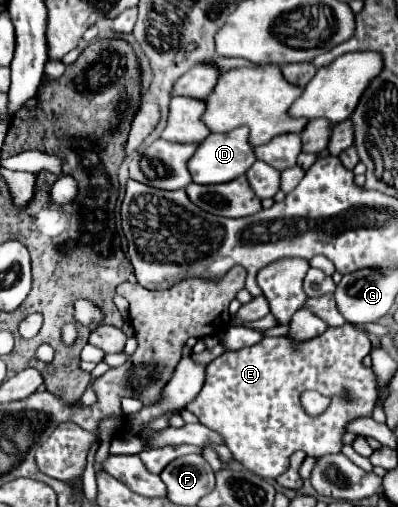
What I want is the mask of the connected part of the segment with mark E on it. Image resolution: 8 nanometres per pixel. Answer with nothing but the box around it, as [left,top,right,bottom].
[187,323,379,479]

